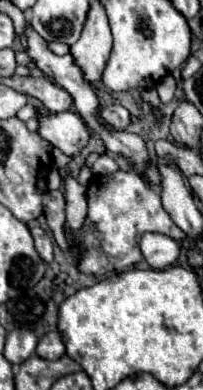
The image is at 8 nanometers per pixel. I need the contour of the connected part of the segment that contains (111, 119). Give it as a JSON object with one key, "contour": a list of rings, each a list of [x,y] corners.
{"contour":[[[111,104],[99,108],[99,118],[105,126],[111,126],[115,130],[123,130],[129,124],[129,112],[121,104]]]}

